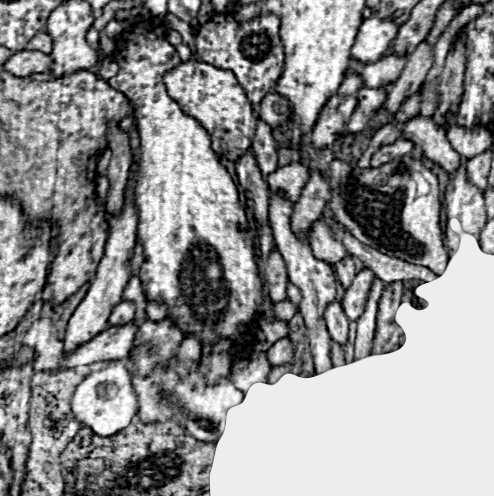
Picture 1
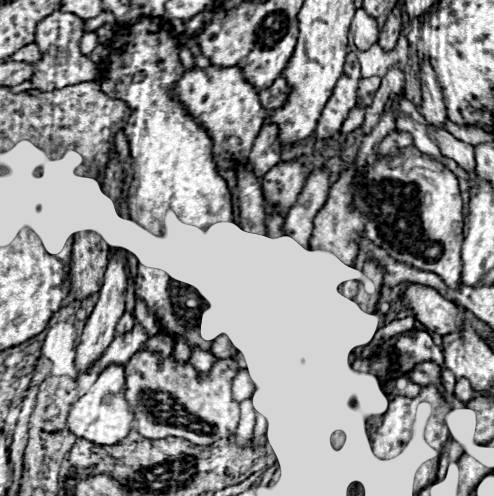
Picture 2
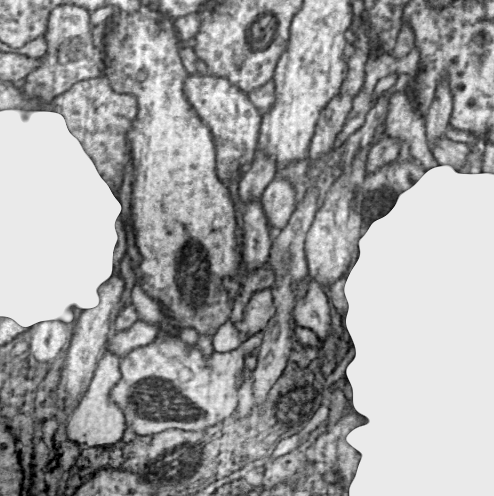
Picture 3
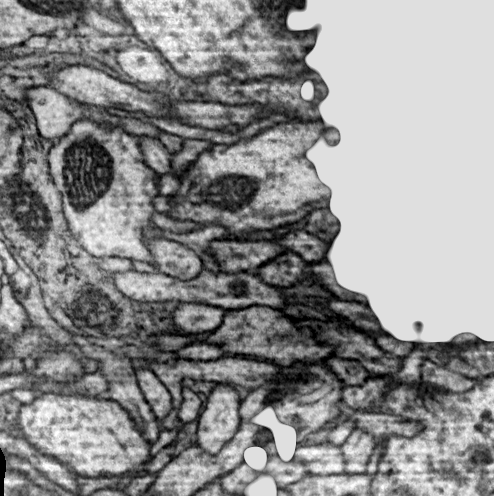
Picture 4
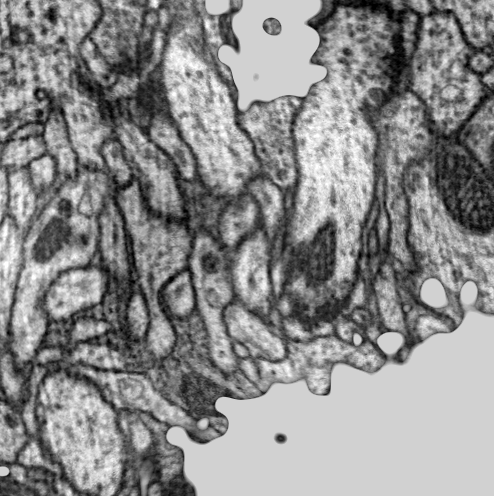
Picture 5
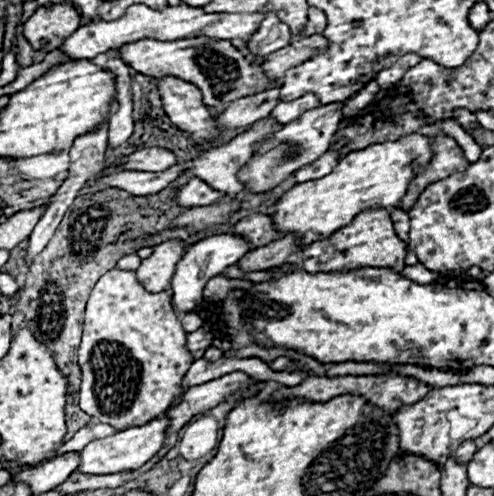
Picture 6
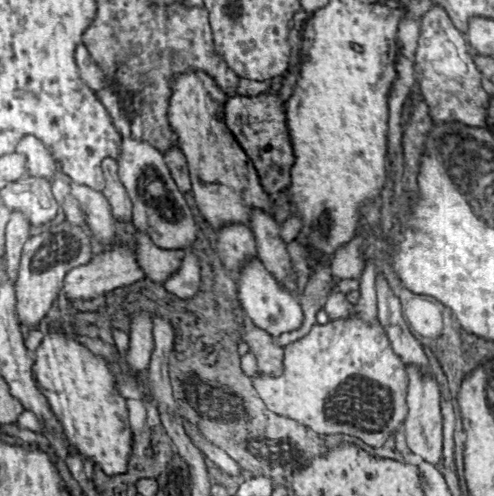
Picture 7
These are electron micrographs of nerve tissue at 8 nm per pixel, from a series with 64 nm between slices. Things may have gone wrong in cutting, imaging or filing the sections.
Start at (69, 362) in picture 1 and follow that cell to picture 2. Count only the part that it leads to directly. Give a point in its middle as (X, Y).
(123, 348)

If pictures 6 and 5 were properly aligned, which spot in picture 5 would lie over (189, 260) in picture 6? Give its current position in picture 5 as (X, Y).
(254, 313)

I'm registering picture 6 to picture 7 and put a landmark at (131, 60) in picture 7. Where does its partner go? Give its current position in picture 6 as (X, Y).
(406, 106)

